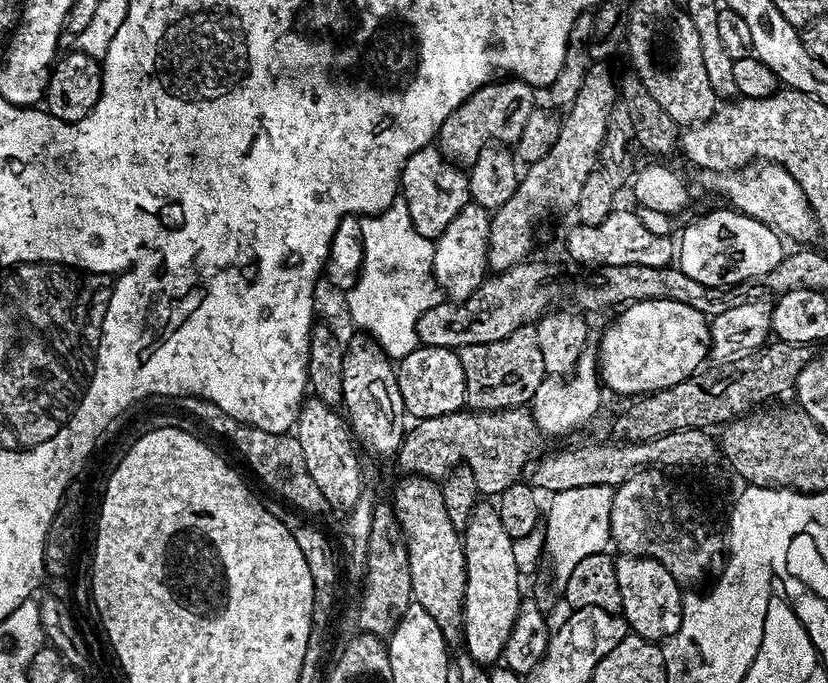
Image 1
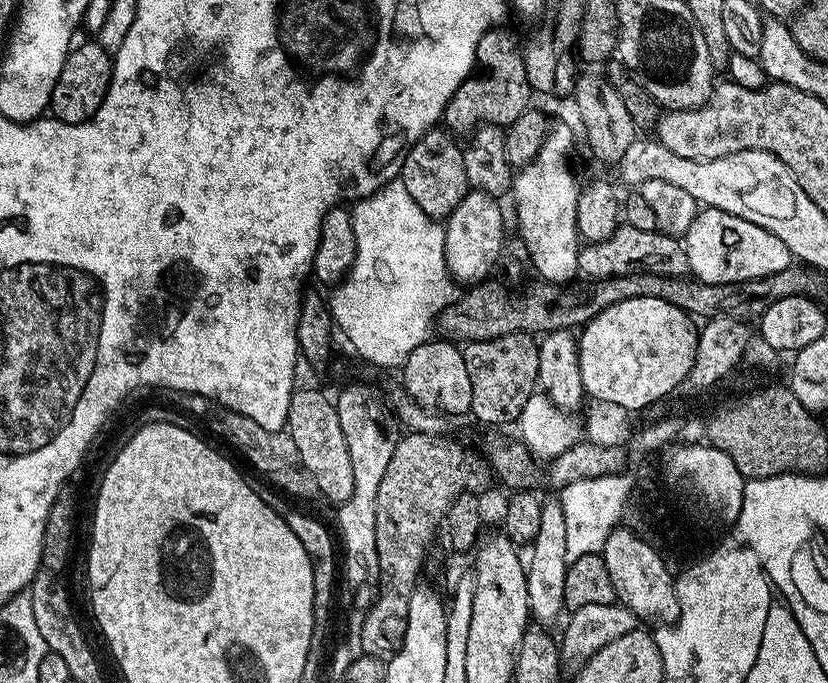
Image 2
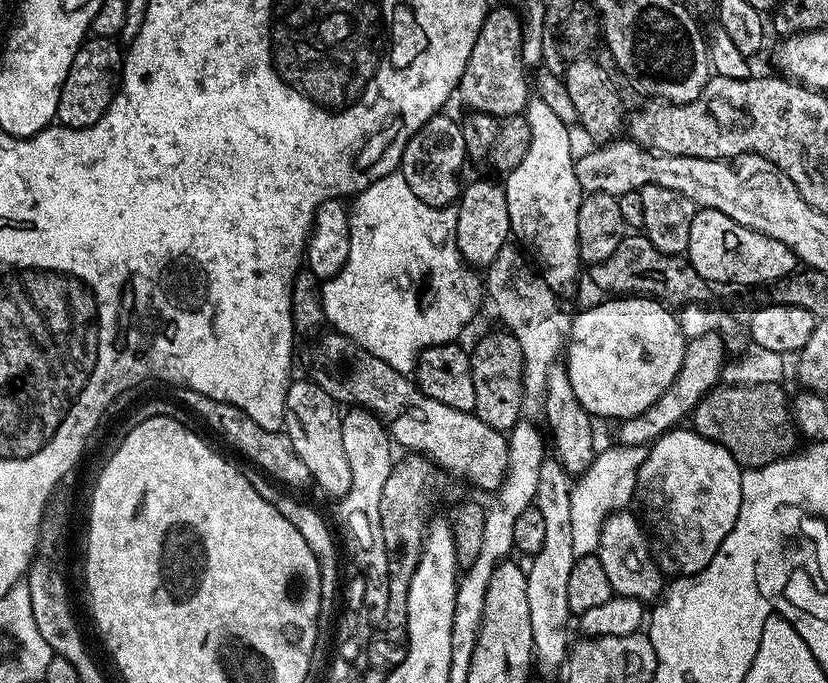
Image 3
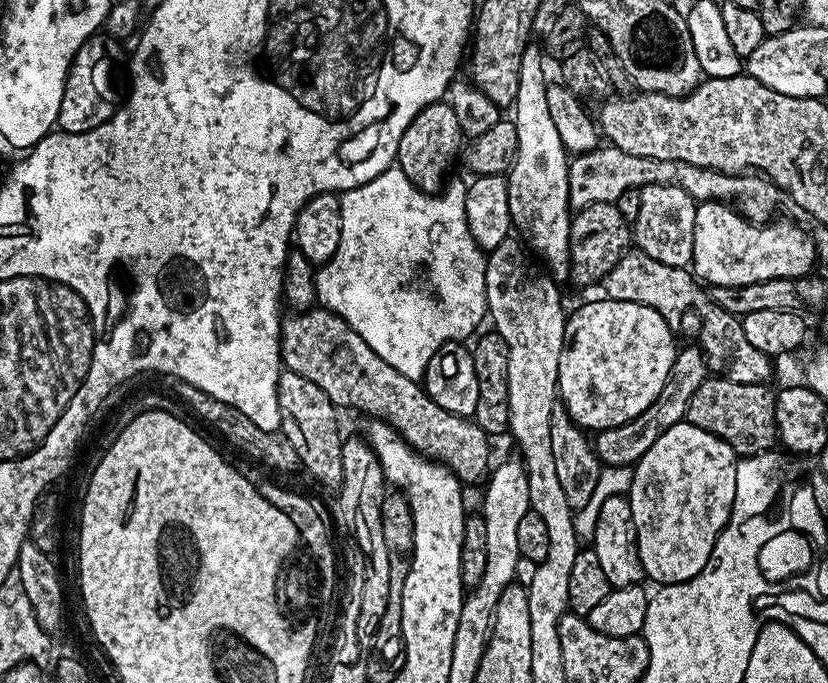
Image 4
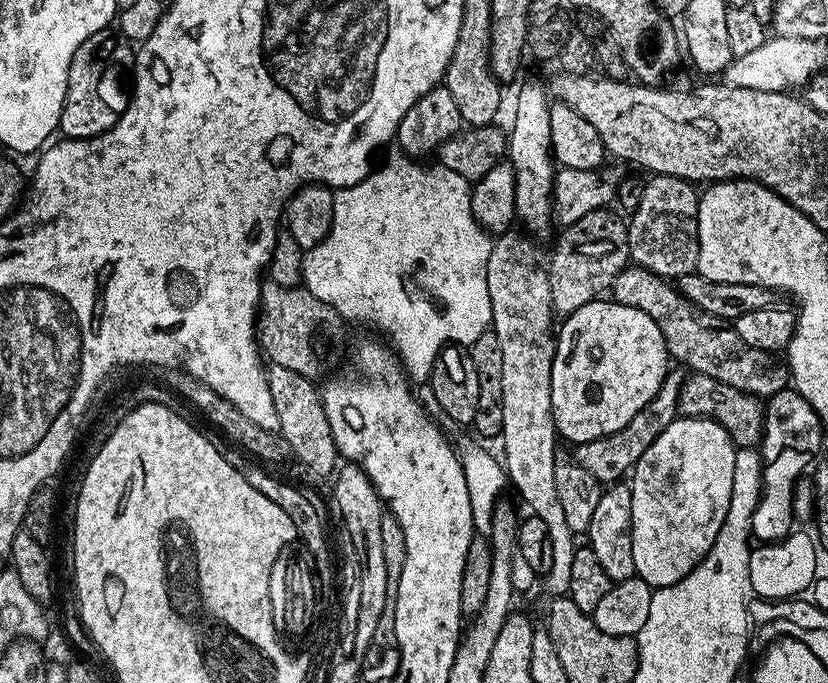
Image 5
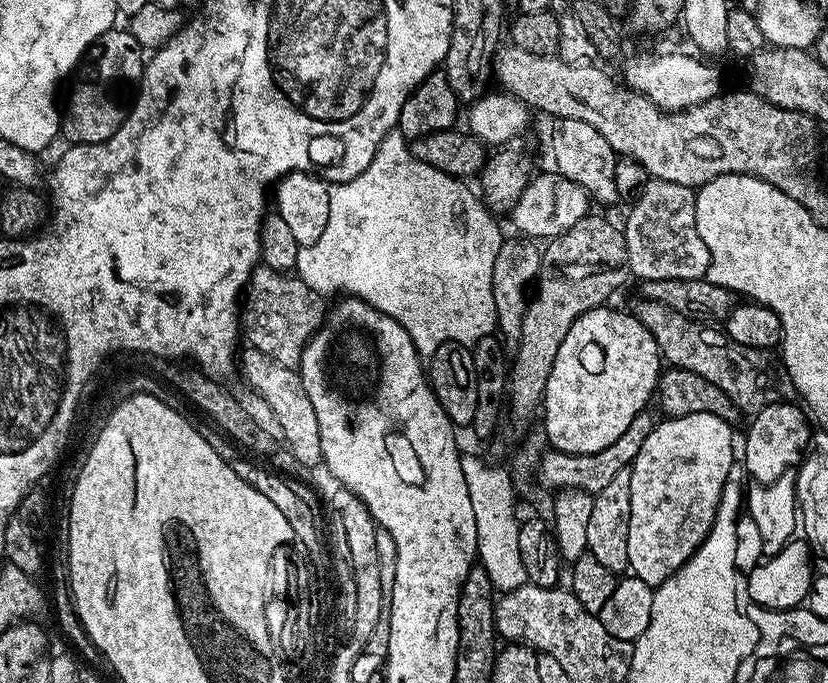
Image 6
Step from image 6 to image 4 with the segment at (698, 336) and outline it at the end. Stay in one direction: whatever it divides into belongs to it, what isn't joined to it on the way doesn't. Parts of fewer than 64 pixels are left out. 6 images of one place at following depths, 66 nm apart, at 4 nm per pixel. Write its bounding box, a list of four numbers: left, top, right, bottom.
[602,250,773,384]

